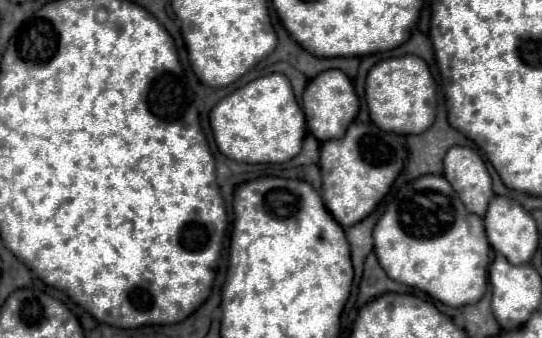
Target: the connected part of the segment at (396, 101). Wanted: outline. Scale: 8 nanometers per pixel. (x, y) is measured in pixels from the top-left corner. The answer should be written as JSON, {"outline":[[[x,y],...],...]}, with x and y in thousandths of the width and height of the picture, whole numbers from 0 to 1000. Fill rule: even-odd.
{"outline":[[[727,169],[690,192],[675,228],[675,305],[683,352],[705,382],[731,399],[779,393],[803,352],[804,249],[790,192],[775,169]]]}

